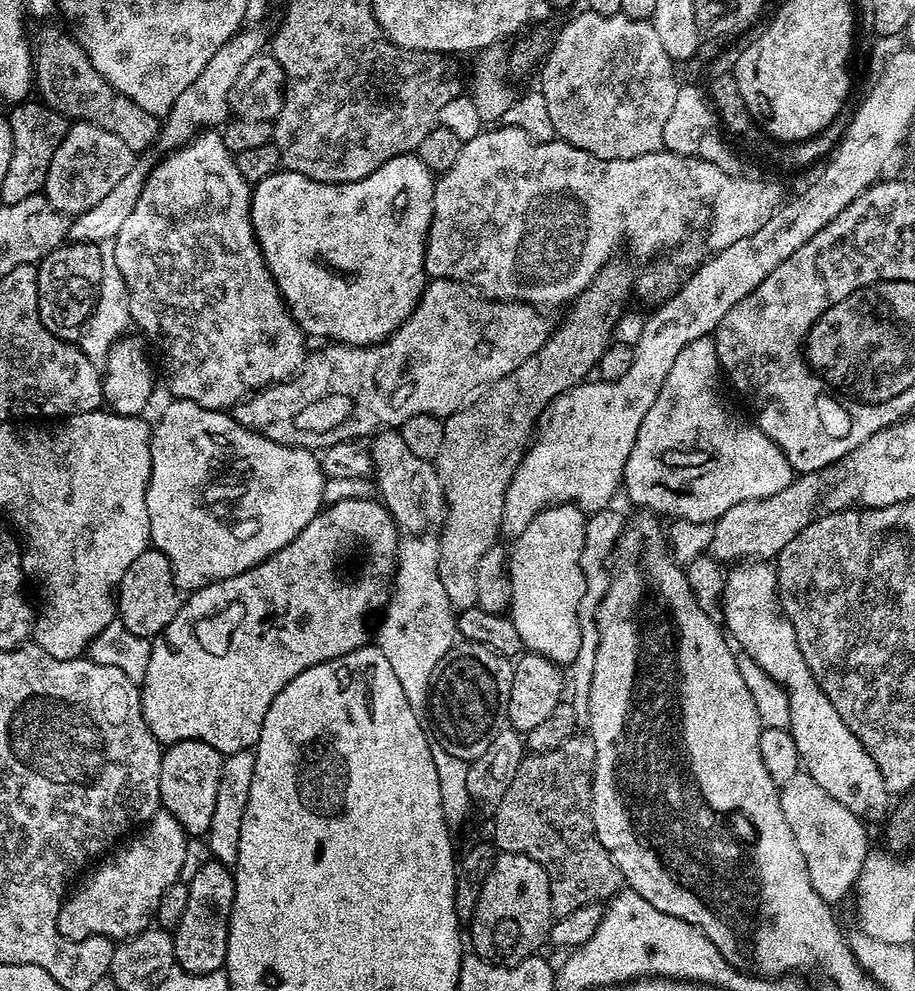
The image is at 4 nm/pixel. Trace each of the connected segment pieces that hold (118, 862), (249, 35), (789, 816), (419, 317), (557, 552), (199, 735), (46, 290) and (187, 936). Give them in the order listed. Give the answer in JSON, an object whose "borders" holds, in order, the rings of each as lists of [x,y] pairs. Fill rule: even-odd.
{"borders":[[[[163,810],[152,815],[148,823],[143,825],[135,833],[135,836],[136,840],[130,841],[129,844],[121,843],[115,850],[109,851],[87,873],[87,876],[89,876],[85,884],[78,885],[79,883],[77,883],[71,889],[70,895],[60,905],[60,913],[56,919],[56,925],[62,936],[74,941],[107,938],[112,942],[123,942],[129,936],[136,936],[143,932],[153,923],[159,898],[171,883],[181,879],[180,871],[183,870],[184,863],[188,860],[188,843],[190,843],[190,840],[178,821],[169,812]]],[[[260,26],[245,27],[218,50],[214,50],[214,56],[210,58],[210,62],[206,62],[202,74],[198,74],[198,78],[194,78],[194,82],[190,82],[190,86],[186,86],[182,94],[178,94],[174,106],[163,117],[159,131],[158,144],[164,150],[175,150],[181,144],[187,144],[201,130],[223,125],[229,119],[234,82],[238,74],[242,74],[242,66],[246,66],[250,58],[261,55],[263,48],[260,47],[263,44],[265,47],[266,44],[266,32],[264,36],[263,30],[256,27]]],[[[807,774],[790,778],[790,782],[783,784],[780,805],[782,814],[786,814],[786,822],[790,822],[798,850],[802,850],[802,858],[806,858],[806,870],[810,870],[810,882],[814,882],[818,898],[833,906],[839,905],[839,900],[847,896],[849,899],[870,851],[865,821],[850,814],[842,802],[830,798],[830,794]]],[[[429,279],[424,285],[424,293],[420,295],[418,306],[394,335],[387,336],[380,344],[367,344],[365,348],[354,348],[350,344],[337,344],[335,342],[329,343],[327,346],[320,346],[324,348],[318,349],[313,356],[311,353],[305,359],[303,368],[291,380],[279,384],[269,384],[268,387],[252,393],[251,396],[241,400],[236,405],[234,415],[236,421],[242,426],[246,426],[274,442],[309,450],[323,450],[344,441],[359,441],[359,436],[368,438],[381,430],[399,429],[400,425],[412,415],[432,415],[447,418],[454,415],[458,410],[470,406],[470,402],[474,402],[482,394],[486,394],[486,390],[490,390],[490,386],[494,386],[494,382],[498,382],[498,378],[506,378],[506,374],[510,374],[510,370],[518,370],[518,366],[522,366],[522,362],[526,362],[526,358],[530,358],[534,354],[538,354],[538,350],[542,350],[542,346],[551,337],[554,327],[553,321],[548,321],[544,316],[547,315],[535,304],[519,304],[517,300],[489,300],[475,291],[469,290],[456,280]],[[339,400],[344,409],[341,412],[335,412],[336,403]]],[[[556,504],[553,508],[542,510],[534,518],[534,522],[530,522],[530,526],[526,526],[526,530],[522,530],[520,536],[515,537],[513,548],[510,548],[510,557],[508,559],[508,573],[512,579],[512,607],[510,615],[514,622],[514,628],[518,630],[518,634],[522,638],[524,648],[529,653],[536,653],[545,656],[547,660],[553,660],[554,663],[561,666],[567,666],[574,662],[574,658],[578,658],[578,646],[580,645],[580,603],[584,597],[584,581],[586,579],[584,571],[580,563],[582,562],[582,546],[586,538],[586,513],[580,508],[575,508],[573,504]]],[[[351,499],[340,500],[337,504],[330,505],[331,503],[329,503],[327,506],[321,507],[320,513],[306,526],[306,530],[302,530],[302,534],[298,534],[298,538],[294,538],[294,542],[282,546],[282,550],[278,550],[258,566],[254,566],[234,578],[214,582],[210,586],[199,588],[198,591],[191,593],[181,603],[178,614],[174,614],[170,626],[163,628],[159,636],[151,641],[150,662],[146,666],[144,682],[139,685],[140,706],[146,726],[161,745],[177,744],[183,740],[201,740],[214,746],[214,750],[218,750],[221,754],[255,749],[258,738],[262,734],[262,722],[266,718],[266,710],[270,710],[270,702],[274,702],[276,695],[291,680],[298,678],[298,674],[302,674],[302,670],[310,670],[310,666],[337,660],[342,654],[350,654],[369,643],[368,619],[371,618],[372,612],[379,613],[387,605],[396,573],[396,553],[400,551],[402,536],[397,524],[392,520],[392,515],[379,499]]],[[[97,244],[60,245],[44,256],[37,265],[38,312],[46,330],[60,340],[75,341],[81,334],[85,321],[91,316],[100,291],[102,250]]],[[[207,863],[193,874],[192,880],[187,881],[189,898],[186,910],[183,911],[172,938],[179,971],[190,974],[208,974],[223,969],[228,945],[228,923],[232,917],[236,893],[236,877],[229,865]]]]}

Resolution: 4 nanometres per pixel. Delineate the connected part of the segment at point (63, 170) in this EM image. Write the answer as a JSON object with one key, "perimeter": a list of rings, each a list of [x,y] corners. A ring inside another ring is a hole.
{"perimeter":[[[82,121],[71,123],[47,170],[43,195],[52,208],[74,218],[97,205],[130,172],[136,153],[118,136]]]}

